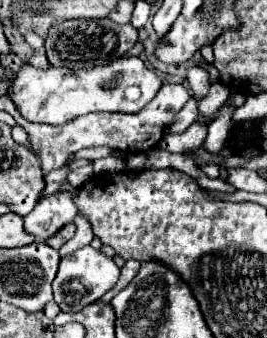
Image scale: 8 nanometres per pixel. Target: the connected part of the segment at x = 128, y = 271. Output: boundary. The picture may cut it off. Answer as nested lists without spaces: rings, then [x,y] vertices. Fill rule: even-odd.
[[[129,259],[129,261],[127,261],[123,267],[121,267],[119,283],[117,283],[117,285],[115,285],[115,287],[113,287],[113,289],[107,293],[107,295],[103,295],[103,297],[101,297],[101,301],[107,301],[107,303],[109,303],[109,301],[111,301],[111,299],[113,299],[113,297],[115,297],[115,295],[121,291],[121,289],[125,289],[125,287],[129,285],[129,281],[133,279],[133,275],[135,275],[137,271],[139,271],[139,261]]]

